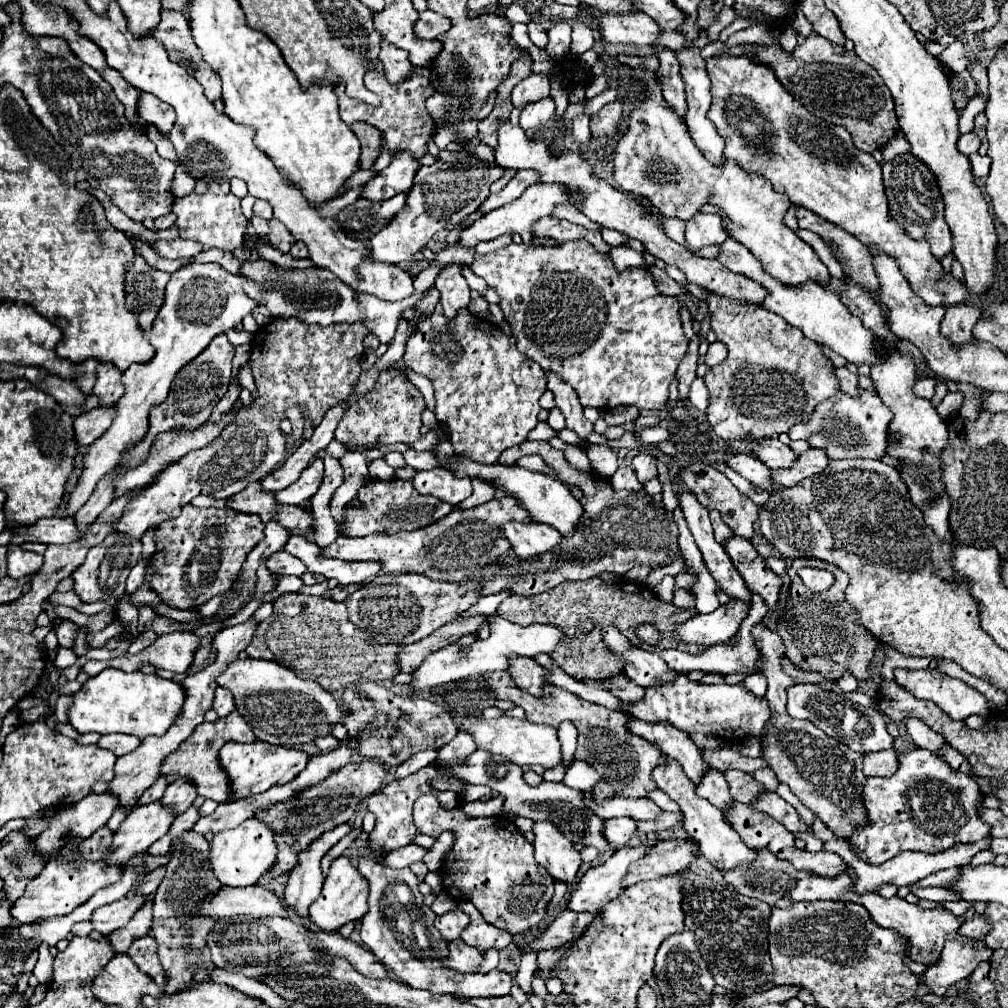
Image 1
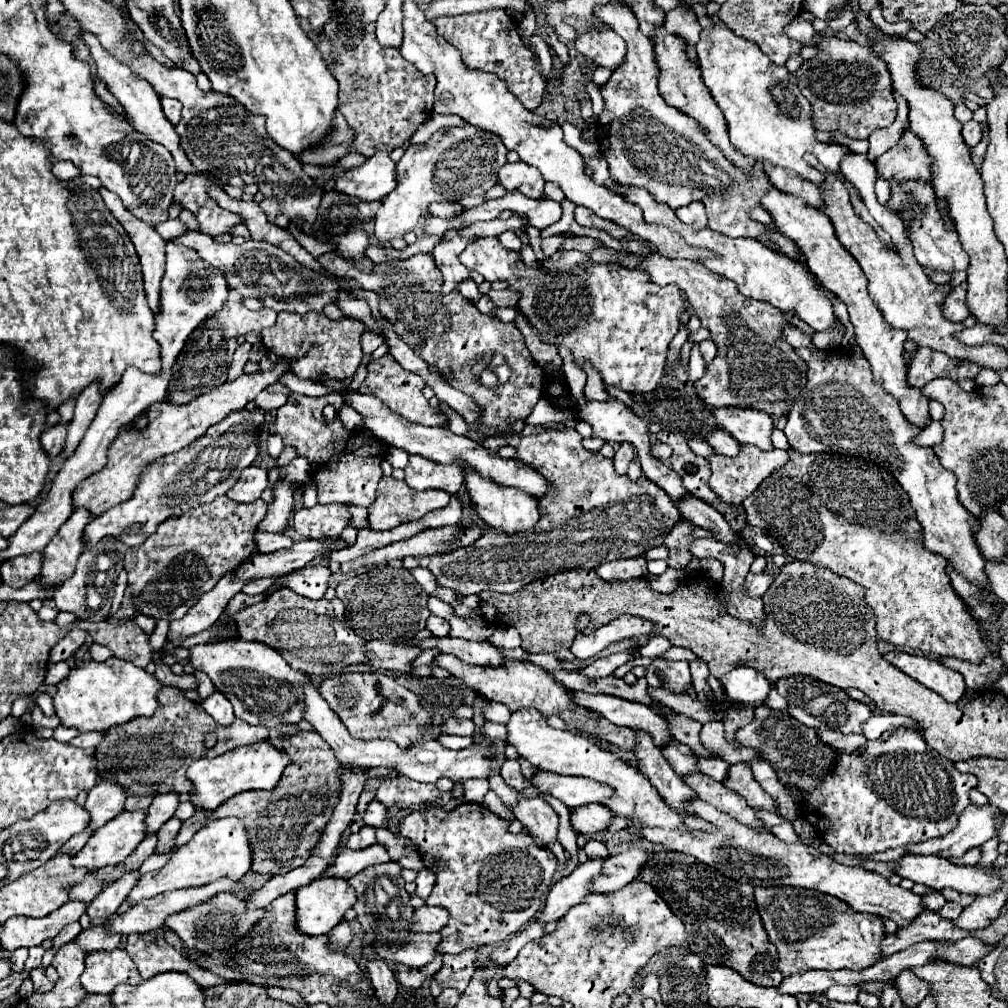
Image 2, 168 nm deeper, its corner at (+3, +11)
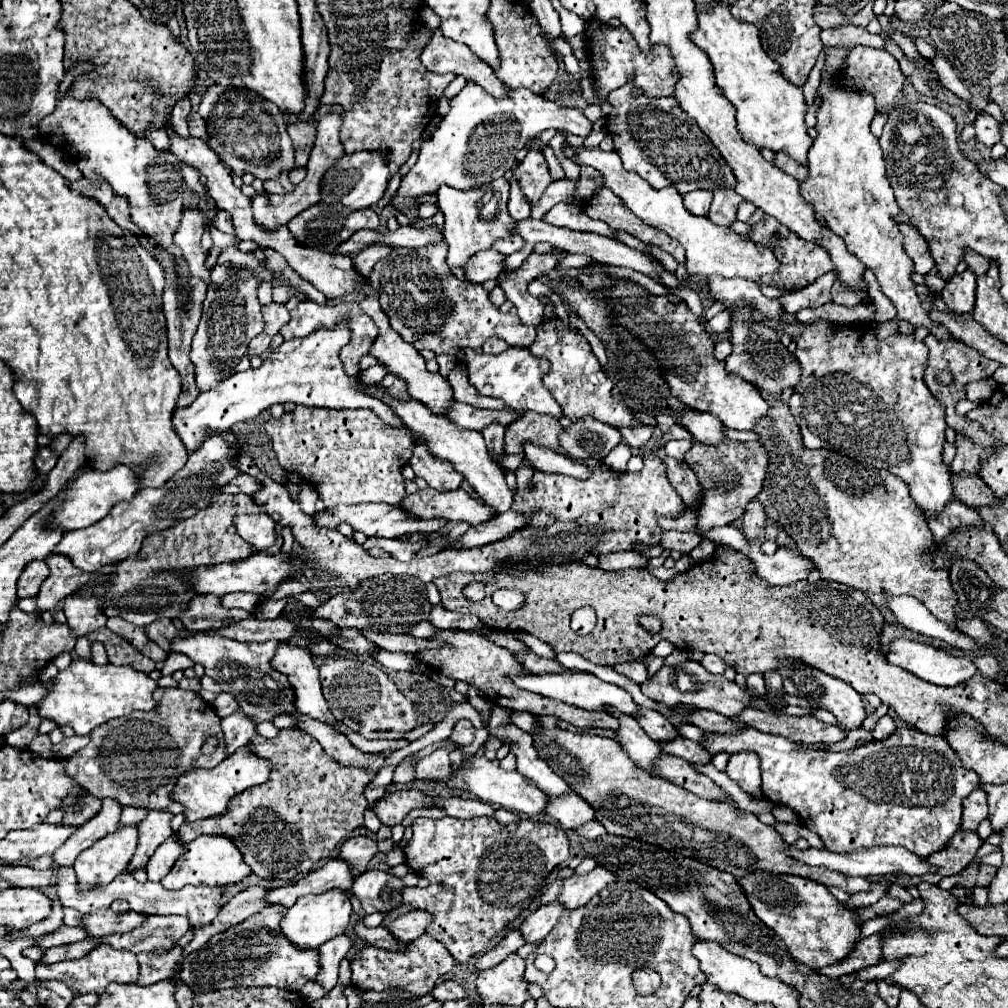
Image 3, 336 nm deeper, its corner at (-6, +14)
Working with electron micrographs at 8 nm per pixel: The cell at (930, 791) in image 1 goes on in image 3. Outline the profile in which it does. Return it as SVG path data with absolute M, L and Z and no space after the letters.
M744 727L740 729L738 733L706 733L704 735L704 743L702 747L706 749L706 753L712 753L718 755L718 753L738 753L738 751L756 751L762 759L762 795L764 799L768 801L774 801L774 803L780 803L780 805L788 805L790 809L794 809L802 823L814 831L824 847L828 851L836 851L836 853L842 853L842 851L854 851L854 849L862 849L862 847L876 847L876 845L902 845L906 847L910 853L918 855L918 857L928 857L930 853L936 853L940 851L948 841L950 837L960 829L960 817L962 817L962 799L968 797L980 783L978 775L972 773L972 771L966 771L960 761L958 761L958 755L952 751L952 747L948 745L948 741L944 737L934 737L934 735L926 735L918 729L912 729L912 727L902 727L902 729L896 729L894 735L890 735L888 739L884 741L868 741L866 745L860 745L860 747L854 747L854 749L848 749L848 751L828 751L828 749L820 749L818 745L798 745L798 743L792 743L790 739L786 737L778 737L778 735L770 735L770 733L762 733L754 727Z

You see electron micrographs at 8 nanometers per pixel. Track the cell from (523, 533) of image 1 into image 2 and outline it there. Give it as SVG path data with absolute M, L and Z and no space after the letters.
M465 470L465 486L467 486L469 496L471 496L471 506L475 508L479 518L495 530L501 530L501 532L507 532L507 534L523 532L523 530L533 528L537 524L537 520L541 518L539 502L533 496L527 496L527 494L515 490L515 488L499 486L493 480L485 480L473 470Z

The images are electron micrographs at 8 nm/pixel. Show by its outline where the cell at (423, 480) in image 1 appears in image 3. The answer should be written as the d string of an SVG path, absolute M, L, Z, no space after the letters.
M414 445L408 465L436 491L454 491L460 487L464 479L460 473L454 471L454 467L448 461L430 455L424 445Z

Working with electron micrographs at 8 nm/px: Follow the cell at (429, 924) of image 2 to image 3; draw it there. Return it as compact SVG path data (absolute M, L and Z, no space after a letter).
M408 911L396 919L392 919L386 929L402 943L414 941L414 937L420 937L426 933L428 923L432 921L432 915L426 911Z

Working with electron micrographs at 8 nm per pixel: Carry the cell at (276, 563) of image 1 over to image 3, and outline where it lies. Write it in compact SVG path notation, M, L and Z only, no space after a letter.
M238 513L238 517L234 517L234 525L238 529L238 535L260 551L274 545L276 541L274 521L266 517L266 513Z

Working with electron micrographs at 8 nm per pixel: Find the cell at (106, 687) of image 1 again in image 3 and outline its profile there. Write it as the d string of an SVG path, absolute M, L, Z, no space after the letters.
M74 659L68 669L60 671L52 683L44 683L48 689L46 697L36 703L38 715L42 719L52 719L58 727L68 725L76 731L76 735L88 735L94 727L128 715L132 711L152 711L156 707L152 693L156 689L156 681L152 681L146 673L134 671L132 667L116 667L116 665L94 665L88 659Z

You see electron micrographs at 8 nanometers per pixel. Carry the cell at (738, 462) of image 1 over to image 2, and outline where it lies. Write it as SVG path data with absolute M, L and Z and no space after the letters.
M725 430L713 432L707 438L707 442L713 446L713 450L717 454L723 454L723 456L737 456L737 452L741 450L741 444L733 436L729 436L729 432L725 432Z

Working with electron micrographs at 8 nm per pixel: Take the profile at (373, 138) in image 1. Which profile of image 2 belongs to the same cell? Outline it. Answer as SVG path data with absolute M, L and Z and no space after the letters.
M335 112L335 122L333 122L333 132L327 138L325 146L317 146L315 150L305 152L297 160L303 164L323 164L323 166L333 166L337 164L345 154L349 154L353 148L353 128L345 122L345 118Z

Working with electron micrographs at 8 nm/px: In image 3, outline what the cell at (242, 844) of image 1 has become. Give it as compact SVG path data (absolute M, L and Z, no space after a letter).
M200 835L194 841L184 845L184 853L178 857L178 861L174 863L170 873L160 883L166 889L182 889L184 885L200 885L200 883L222 887L222 885L238 883L244 877L248 877L250 873L252 873L250 867L242 861L240 851L236 849L236 845L228 837Z

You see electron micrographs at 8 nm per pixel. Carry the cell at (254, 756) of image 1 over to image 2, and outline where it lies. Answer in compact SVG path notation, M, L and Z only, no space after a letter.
M261 740L249 746L239 746L215 758L199 758L187 770L187 778L195 784L191 802L197 808L215 810L217 806L221 806L225 800L229 800L239 792L273 790L281 780L281 774L287 764L289 764L289 756L285 756L285 752L275 748L269 740Z

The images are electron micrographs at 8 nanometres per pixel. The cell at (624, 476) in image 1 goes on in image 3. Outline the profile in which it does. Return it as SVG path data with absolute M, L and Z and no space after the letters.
M630 425L626 429L620 429L624 441L632 447L632 449L640 449L646 445L646 441L652 437L654 427L652 425Z

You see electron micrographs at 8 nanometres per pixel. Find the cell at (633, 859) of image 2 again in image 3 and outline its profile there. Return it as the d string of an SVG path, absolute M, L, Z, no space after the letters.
M596 867L586 875L572 875L562 883L562 891L556 897L556 901L562 903L564 909L570 909L570 911L578 909L614 881L616 881L616 875L604 867Z

